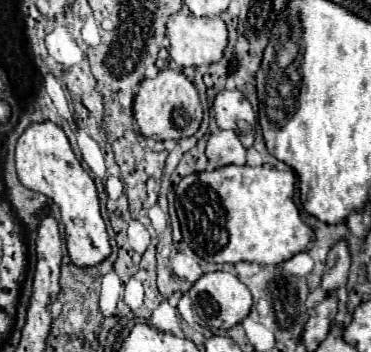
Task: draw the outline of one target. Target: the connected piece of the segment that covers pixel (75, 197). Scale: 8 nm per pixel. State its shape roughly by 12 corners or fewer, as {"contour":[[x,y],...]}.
{"contour":[[52,121],[16,141],[24,187],[62,213],[72,261],[110,255],[94,179]]}

